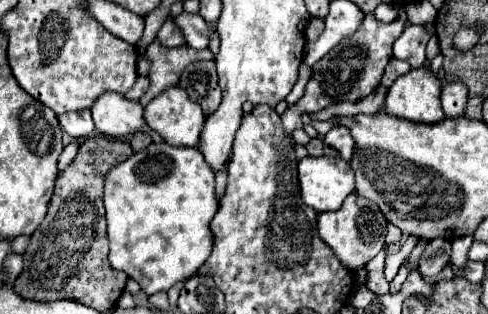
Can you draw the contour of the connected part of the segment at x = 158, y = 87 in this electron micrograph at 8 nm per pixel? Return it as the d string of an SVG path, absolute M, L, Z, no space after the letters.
M157 38L149 44L147 56L151 60L151 86L139 100L141 106L147 106L157 94L167 90L169 86L175 86L179 82L179 74L187 68L187 64L193 64L197 60L211 60L211 50L193 50L187 46L181 48L165 48Z

